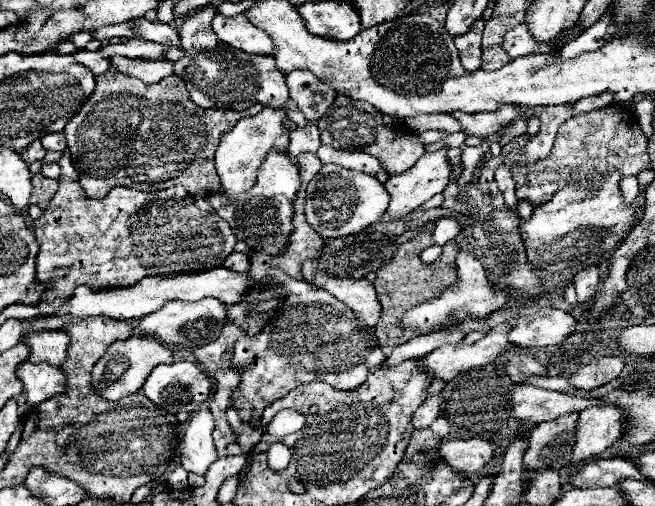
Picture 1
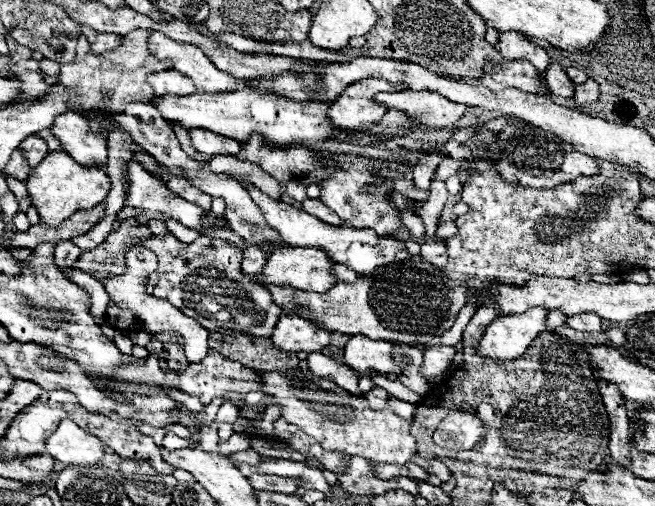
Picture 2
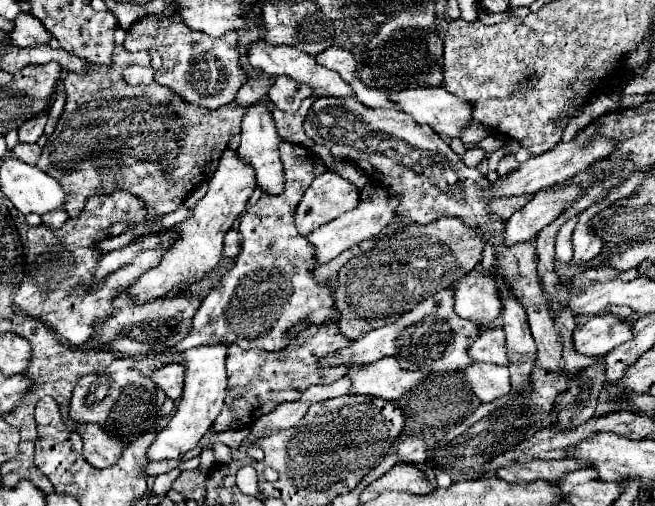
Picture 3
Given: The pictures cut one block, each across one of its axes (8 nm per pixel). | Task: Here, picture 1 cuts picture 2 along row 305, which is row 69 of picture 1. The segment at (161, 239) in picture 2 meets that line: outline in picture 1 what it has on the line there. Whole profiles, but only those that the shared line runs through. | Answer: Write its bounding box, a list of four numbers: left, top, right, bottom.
[174,6,306,124]

